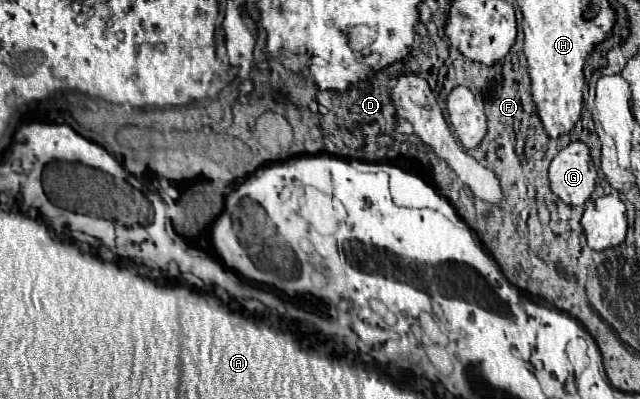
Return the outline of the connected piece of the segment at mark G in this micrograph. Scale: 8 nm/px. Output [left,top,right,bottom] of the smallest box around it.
[549,140,597,206]

